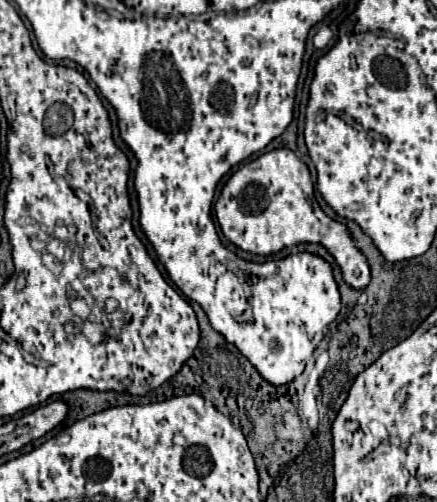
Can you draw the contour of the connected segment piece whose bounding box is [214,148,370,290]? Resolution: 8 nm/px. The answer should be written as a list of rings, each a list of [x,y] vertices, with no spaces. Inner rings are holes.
[[[288,148],[266,152],[238,168],[224,184],[214,204],[214,214],[222,234],[244,252],[270,256],[296,244],[322,244],[340,266],[342,278],[350,288],[362,290],[370,282],[366,256],[356,248],[346,226],[330,220],[320,210],[312,192],[308,166]]]

